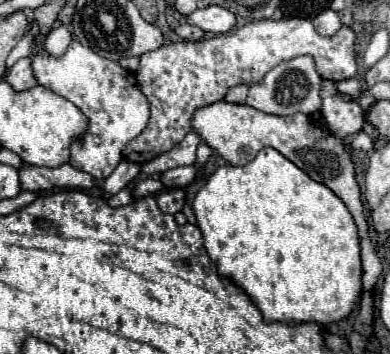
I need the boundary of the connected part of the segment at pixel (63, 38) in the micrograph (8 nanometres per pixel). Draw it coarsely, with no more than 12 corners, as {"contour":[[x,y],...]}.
{"contour":[[67,27],[45,37],[45,53],[61,57],[71,43]]}

